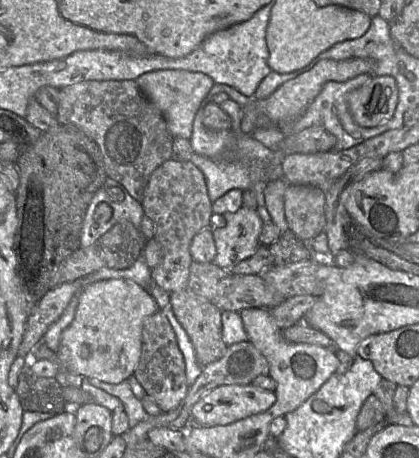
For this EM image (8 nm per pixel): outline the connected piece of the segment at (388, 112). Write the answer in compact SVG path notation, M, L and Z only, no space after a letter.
M374 76L346 95L353 120L361 127L376 127L389 121L398 103L398 88L392 76Z

